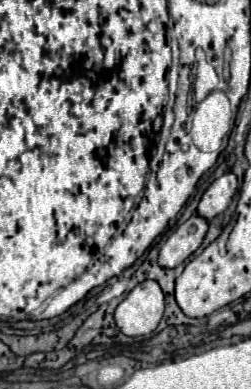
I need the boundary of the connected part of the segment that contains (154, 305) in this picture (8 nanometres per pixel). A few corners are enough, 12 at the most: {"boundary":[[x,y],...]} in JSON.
{"boundary":[[139,283],[115,309],[129,337],[155,333],[163,291]]}

